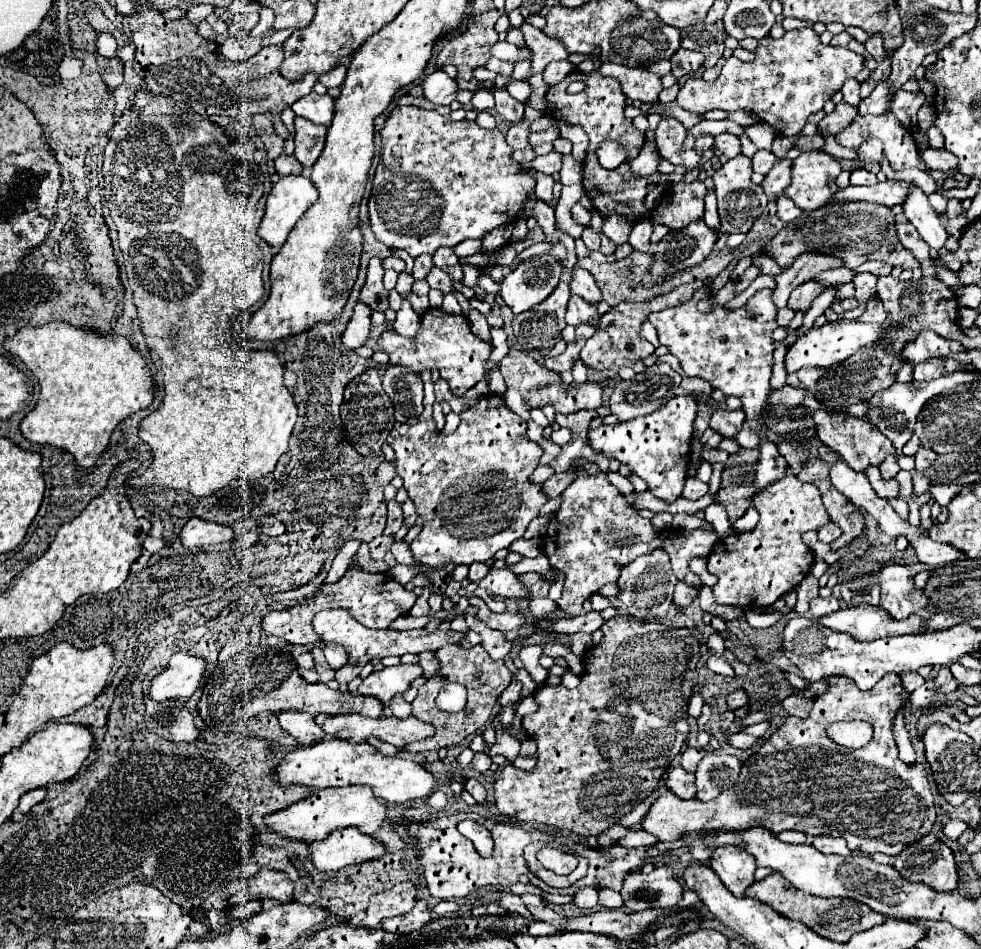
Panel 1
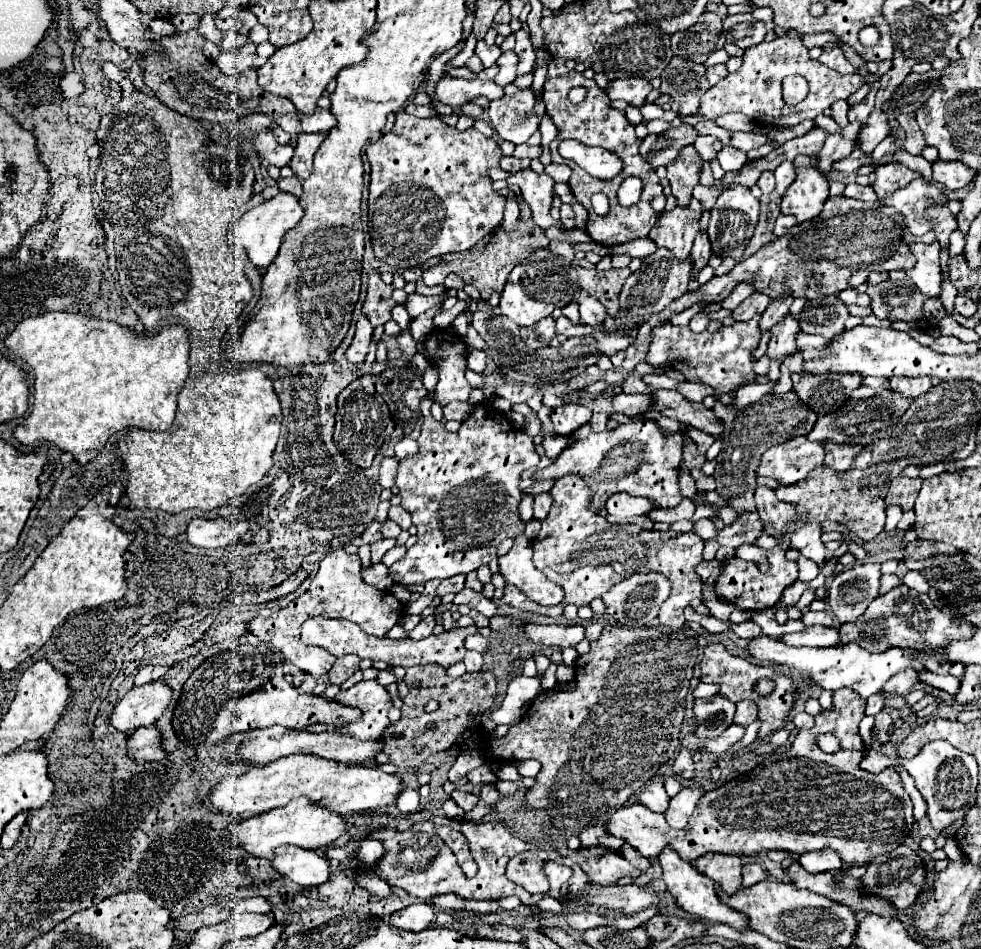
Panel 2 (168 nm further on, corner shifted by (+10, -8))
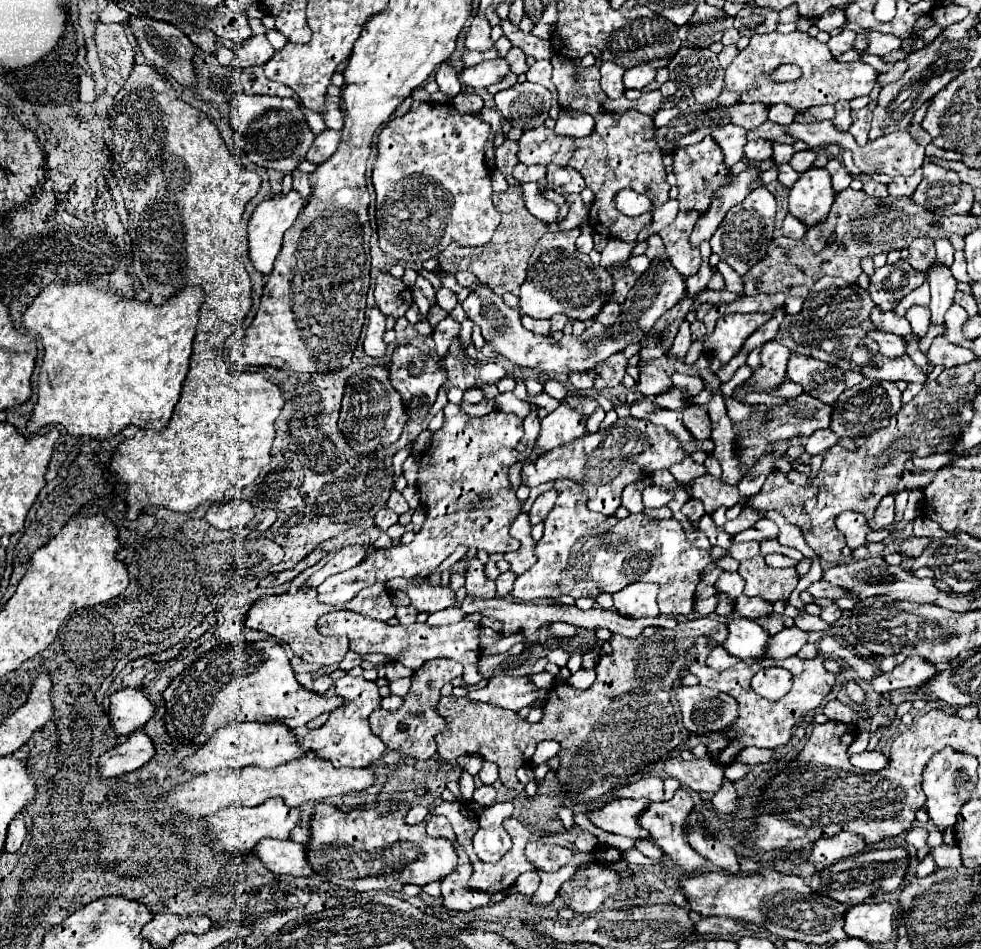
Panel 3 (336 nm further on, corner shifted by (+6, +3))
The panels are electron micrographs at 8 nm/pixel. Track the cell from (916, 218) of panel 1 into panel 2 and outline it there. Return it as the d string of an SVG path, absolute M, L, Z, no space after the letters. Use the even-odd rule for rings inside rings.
M910 242L910 252L916 258L916 266L908 270L908 278L916 284L922 294L932 298L940 296L940 244L924 244L924 242Z

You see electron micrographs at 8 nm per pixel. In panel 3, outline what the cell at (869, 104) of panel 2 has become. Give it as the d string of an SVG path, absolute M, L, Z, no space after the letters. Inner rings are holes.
M872 101L870 105L866 105L860 111L852 111L852 121L854 123L850 127L850 133L856 139L856 143L860 143L860 145L868 143L868 131L870 131L870 121L872 121L874 107L876 107L876 101Z

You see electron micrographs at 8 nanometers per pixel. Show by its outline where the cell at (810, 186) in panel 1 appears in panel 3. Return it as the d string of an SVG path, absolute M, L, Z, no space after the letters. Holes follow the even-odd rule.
M808 169L790 189L790 215L800 219L806 227L822 223L822 219L828 217L832 203L834 189L826 169Z

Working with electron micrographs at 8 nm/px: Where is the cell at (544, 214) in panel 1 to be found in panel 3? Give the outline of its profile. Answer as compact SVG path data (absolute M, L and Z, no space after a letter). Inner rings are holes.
M518 163L514 167L514 179L518 183L526 183L526 181L540 181L546 177L546 167L544 165L522 165Z

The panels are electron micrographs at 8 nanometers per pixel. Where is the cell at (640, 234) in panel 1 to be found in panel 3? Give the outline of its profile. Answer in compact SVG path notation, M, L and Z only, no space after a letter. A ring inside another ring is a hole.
M632 255L632 257L628 259L628 265L632 267L632 271L634 271L636 275L642 275L642 273L648 269L650 259L648 259L646 255Z

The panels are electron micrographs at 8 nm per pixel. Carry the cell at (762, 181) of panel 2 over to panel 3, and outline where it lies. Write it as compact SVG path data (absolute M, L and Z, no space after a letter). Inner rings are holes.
M780 165L778 169L780 169L778 181L780 181L782 185L786 185L786 187L792 187L792 185L798 181L798 177L800 177L800 175L790 167L790 165Z

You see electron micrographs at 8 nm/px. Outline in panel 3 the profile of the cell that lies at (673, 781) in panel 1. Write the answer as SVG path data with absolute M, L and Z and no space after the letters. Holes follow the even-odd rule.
M644 777L628 787L632 791L632 799L648 799L650 803L662 801L662 779Z

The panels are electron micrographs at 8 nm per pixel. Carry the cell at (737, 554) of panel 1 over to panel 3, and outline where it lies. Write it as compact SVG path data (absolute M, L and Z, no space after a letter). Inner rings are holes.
M760 555L750 561L742 561L738 573L746 581L746 597L760 597L770 603L784 601L786 605L798 583L796 569L772 569Z

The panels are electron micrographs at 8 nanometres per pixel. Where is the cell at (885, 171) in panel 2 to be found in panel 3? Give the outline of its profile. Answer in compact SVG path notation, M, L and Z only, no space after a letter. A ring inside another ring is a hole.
M918 169L912 177L894 177L892 183L888 185L888 191L892 197L912 197L920 181L922 181L922 171Z

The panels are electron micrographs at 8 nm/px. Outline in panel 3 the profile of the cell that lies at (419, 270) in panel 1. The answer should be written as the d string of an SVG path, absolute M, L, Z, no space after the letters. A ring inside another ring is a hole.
M512 185L504 193L494 193L492 201L496 203L496 209L500 211L502 220L498 229L494 231L494 237L490 239L490 243L484 247L462 247L458 243L450 243L438 255L440 269L444 269L448 273L472 271L476 275L476 279L480 283L488 285L496 295L504 295L508 291L518 295L518 289L526 279L528 259L530 259L536 243L540 241L540 237L544 233L548 233L548 227L526 209L520 185Z

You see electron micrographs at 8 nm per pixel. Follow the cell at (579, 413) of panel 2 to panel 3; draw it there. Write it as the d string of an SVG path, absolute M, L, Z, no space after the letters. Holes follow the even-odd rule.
M562 403L556 411L546 415L541 420L541 431L534 451L550 451L554 447L566 445L586 433L586 415L580 415L578 411L570 409L566 403Z

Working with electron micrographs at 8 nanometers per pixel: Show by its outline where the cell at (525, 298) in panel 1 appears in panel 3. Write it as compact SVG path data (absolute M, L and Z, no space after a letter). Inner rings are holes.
M578 229L546 233L532 257L528 267L528 277L520 287L520 311L534 319L550 319L556 313L568 319L592 321L604 303L612 301L612 275L608 269L594 265L588 255L576 249Z

